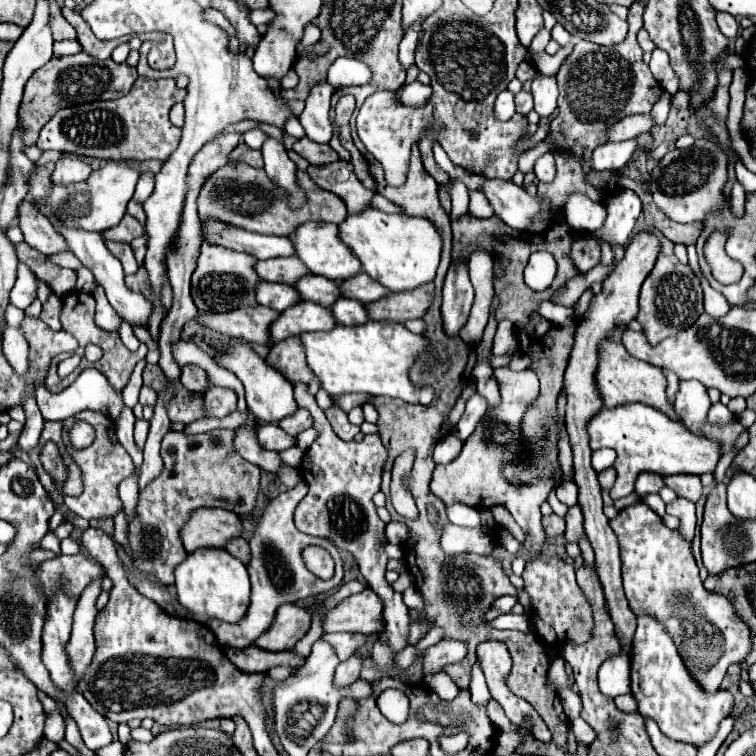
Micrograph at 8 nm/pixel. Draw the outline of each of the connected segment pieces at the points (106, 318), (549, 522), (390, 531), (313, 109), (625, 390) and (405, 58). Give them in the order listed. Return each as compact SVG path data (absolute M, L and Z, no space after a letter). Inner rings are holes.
M97 286L97 290L93 292L93 298L97 300L97 312L95 312L95 322L99 328L109 330L109 332L117 332L119 330L119 322L121 318L115 314L115 310L109 306L107 296L103 294L103 288Z
M551 514L551 516L543 518L543 528L545 528L547 538L557 538L559 534L565 532L565 520L559 518L557 514Z
M391 520L387 524L387 540L391 544L397 544L401 546L405 540L409 538L409 532L407 532L407 524L401 522L401 520Z
M329 82L317 84L309 98L305 100L305 110L299 116L301 126L305 128L307 138L313 142L329 142L333 134L333 126L329 122L329 106L331 106L333 88Z
M613 340L605 342L601 346L601 362L599 362L599 370L597 370L597 386L599 392L603 396L603 402L607 408L617 408L629 402L641 402L647 406L653 406L657 410L661 410L663 414L667 414L671 420L677 418L673 406L667 400L667 380L663 378L663 372L651 364L645 364L643 360L633 358L623 344L617 344Z
M417 22L413 28L409 28L399 44L399 62L405 72L415 64L415 46L417 46L419 32L421 32L421 22Z

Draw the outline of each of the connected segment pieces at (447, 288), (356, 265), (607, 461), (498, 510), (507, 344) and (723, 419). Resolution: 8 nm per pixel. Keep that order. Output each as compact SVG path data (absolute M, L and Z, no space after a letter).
M457 260L449 266L443 286L443 326L449 336L459 334L469 318L473 306L473 286L469 282L469 268L465 260Z
M305 222L303 226L299 226L293 234L291 240L295 242L295 250L297 256L305 262L305 266L319 276L325 276L329 280L337 280L343 282L347 278L353 278L355 274L359 274L361 262L355 256L355 252L351 252L351 248L347 248L341 240L339 240L339 226L331 224L331 222Z
M611 448L595 450L595 452L593 452L593 468L595 468L597 472L601 472L603 468L609 468L609 466L615 462L615 458L617 458L617 454L615 454L615 450L611 450Z
M493 506L491 508L491 512L493 512L493 516L495 516L495 522L499 524L499 526L503 526L503 528L507 528L519 542L523 542L523 538L525 538L525 532L519 528L519 524L513 520L513 516L511 516L511 512L505 508L505 506Z
M501 320L497 326L495 342L493 342L493 354L495 356L507 356L517 350L517 338L513 332L513 324L507 320Z
M721 402L711 404L709 416L707 416L707 420L709 420L711 424L727 424L727 422L731 422L731 418L733 418L733 414L729 412L727 406L723 406Z

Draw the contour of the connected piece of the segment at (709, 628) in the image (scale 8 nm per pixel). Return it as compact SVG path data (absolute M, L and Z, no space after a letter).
M639 502L623 508L619 516L611 520L611 528L621 546L623 588L631 610L657 618L673 638L681 658L703 690L719 690L719 682L725 674L719 670L727 670L729 664L741 662L751 650L749 626L739 618L727 596L705 590L691 552L691 542L687 542L679 530L669 530L661 516L647 504Z

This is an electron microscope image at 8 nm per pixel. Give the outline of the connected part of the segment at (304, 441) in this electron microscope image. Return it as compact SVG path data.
M309 428L309 430L305 430L305 432L301 432L299 436L297 436L297 446L305 452L311 444L313 444L313 440L317 438L317 430L313 430L313 428Z

